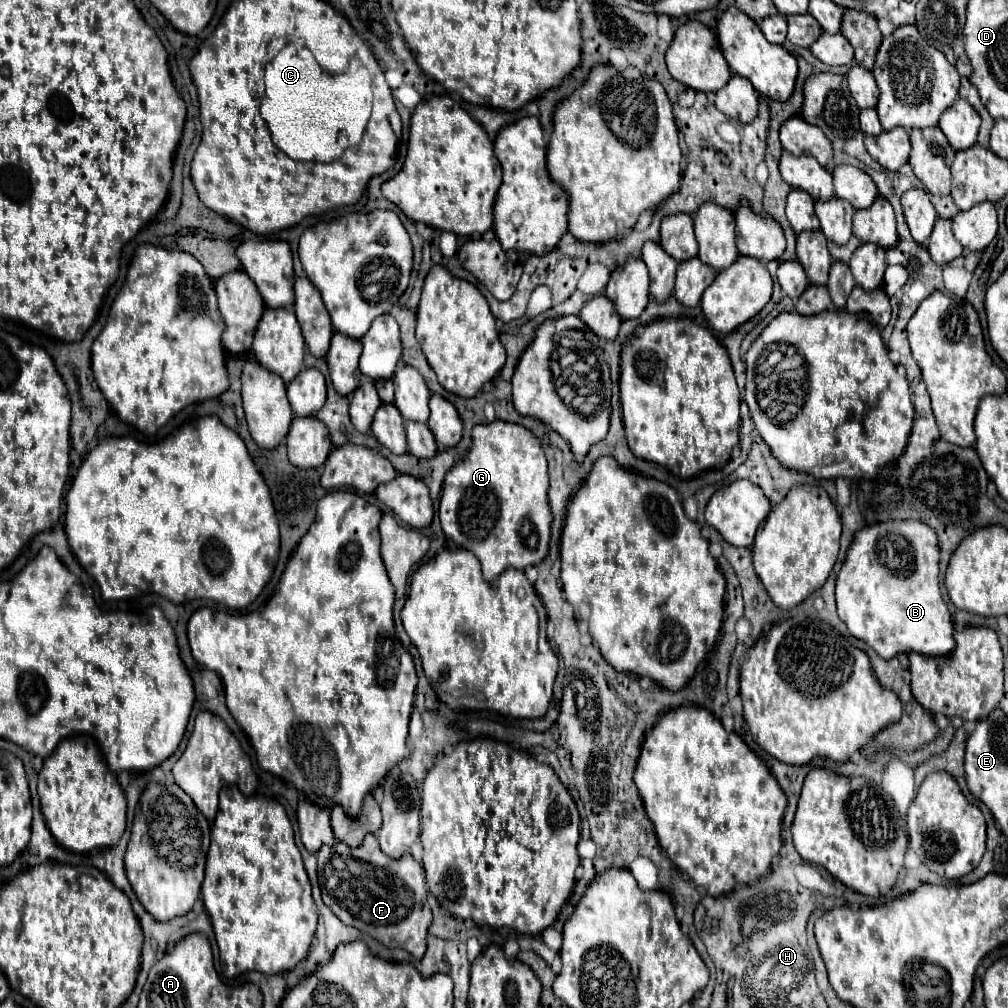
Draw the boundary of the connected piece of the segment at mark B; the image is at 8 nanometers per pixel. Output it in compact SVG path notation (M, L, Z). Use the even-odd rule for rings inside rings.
M893 521L863 527L855 533L843 567L837 575L837 615L847 625L851 635L865 641L883 659L891 659L899 653L917 651L931 657L949 655L955 647L953 619L941 597L939 589L939 543L935 531L919 521ZM893 567L903 567L903 573L895 573Z

